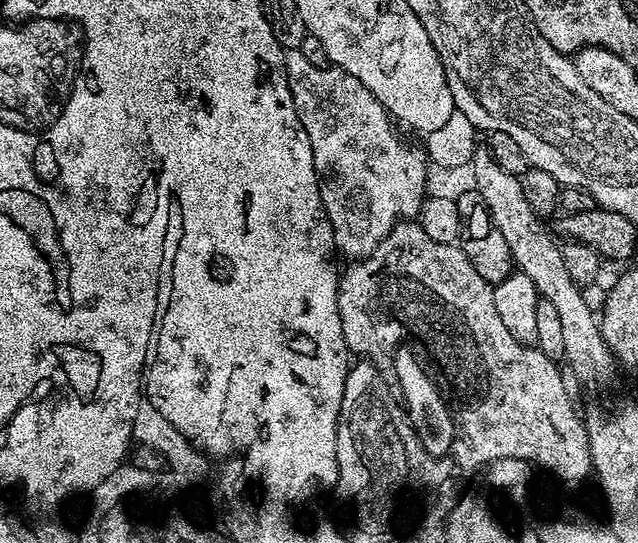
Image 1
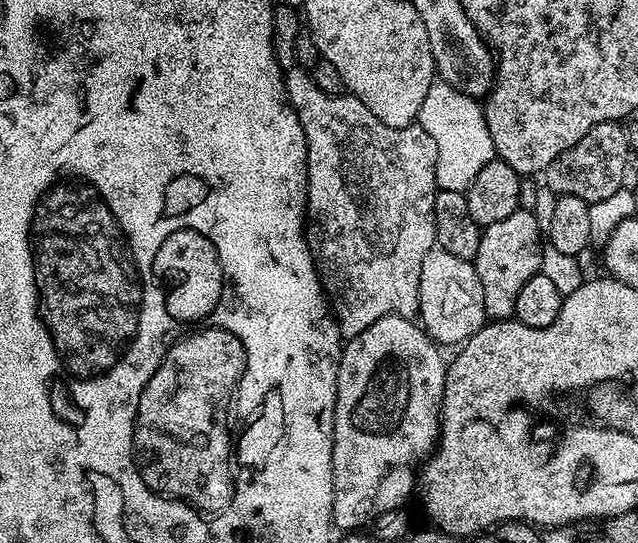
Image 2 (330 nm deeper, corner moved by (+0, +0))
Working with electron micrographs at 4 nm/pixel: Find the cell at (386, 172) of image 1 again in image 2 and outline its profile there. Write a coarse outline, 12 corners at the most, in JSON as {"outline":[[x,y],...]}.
{"outline":[[299,66],[306,239],[351,338],[415,317],[436,137]]}

